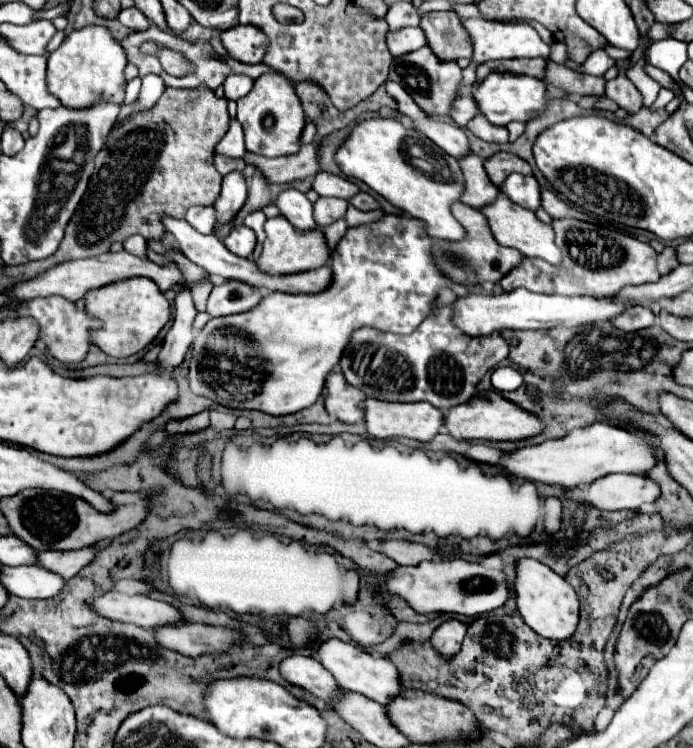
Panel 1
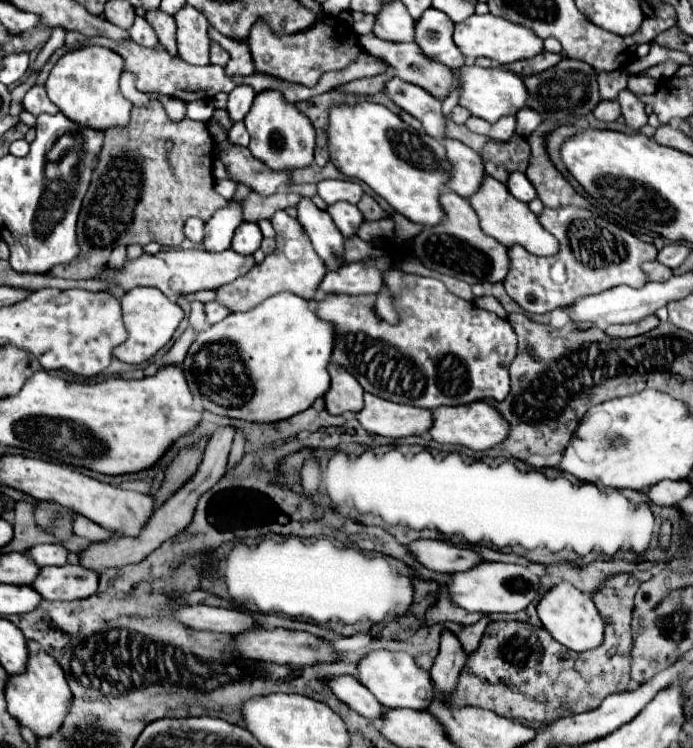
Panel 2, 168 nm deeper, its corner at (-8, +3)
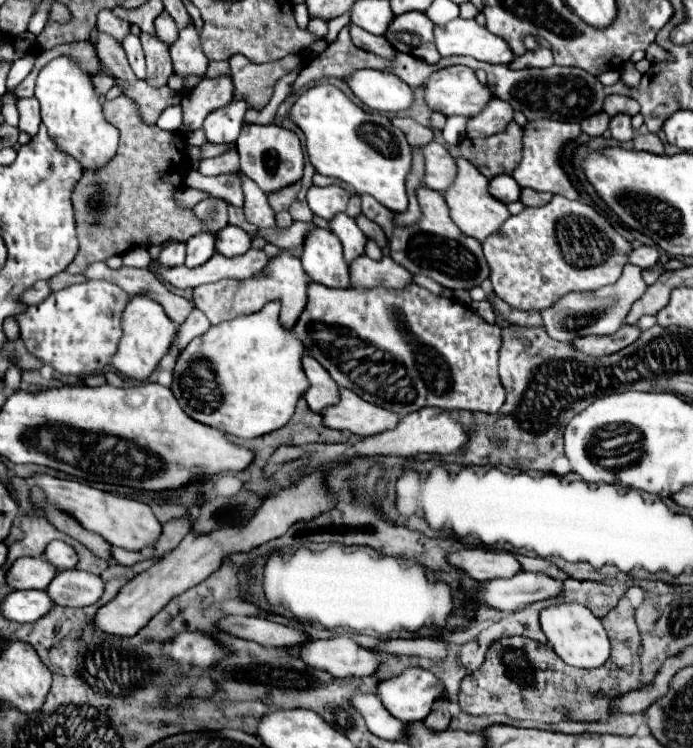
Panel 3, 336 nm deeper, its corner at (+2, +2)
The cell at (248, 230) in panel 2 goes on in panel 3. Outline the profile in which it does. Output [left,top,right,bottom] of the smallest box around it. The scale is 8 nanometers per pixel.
[215,225,251,257]

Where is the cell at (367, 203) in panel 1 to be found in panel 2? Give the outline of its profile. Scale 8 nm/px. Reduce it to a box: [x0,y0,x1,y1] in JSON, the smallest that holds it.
[357,196,389,220]

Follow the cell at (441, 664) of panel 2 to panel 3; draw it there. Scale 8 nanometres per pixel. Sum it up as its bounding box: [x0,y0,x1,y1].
[425,697,451,731]

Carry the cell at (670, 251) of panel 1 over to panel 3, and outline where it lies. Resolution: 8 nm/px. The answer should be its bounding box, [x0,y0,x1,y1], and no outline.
[541,263,647,343]

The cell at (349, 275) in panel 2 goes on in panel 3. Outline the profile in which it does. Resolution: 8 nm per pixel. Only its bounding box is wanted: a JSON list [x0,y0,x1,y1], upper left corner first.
[349,255,411,289]

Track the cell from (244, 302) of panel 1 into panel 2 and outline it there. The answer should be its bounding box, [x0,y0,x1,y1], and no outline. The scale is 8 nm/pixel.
[205,302,227,324]

